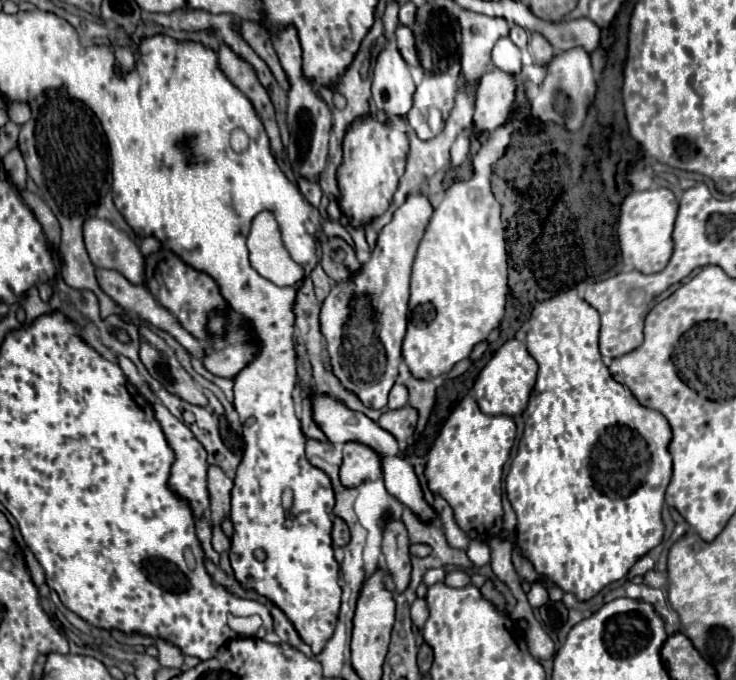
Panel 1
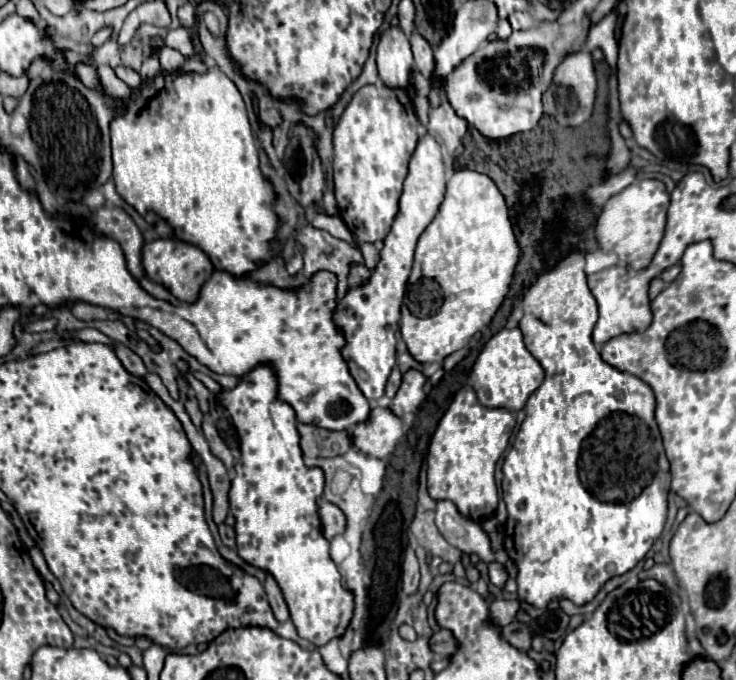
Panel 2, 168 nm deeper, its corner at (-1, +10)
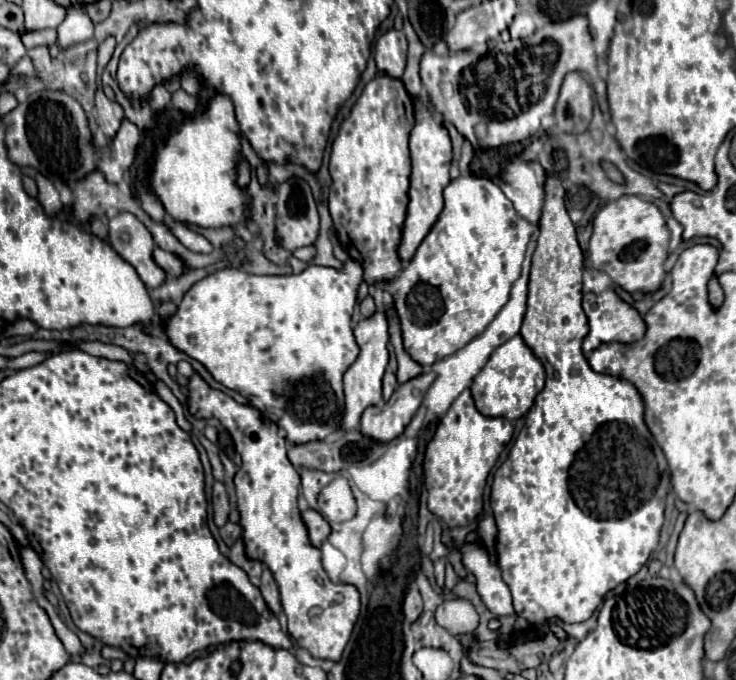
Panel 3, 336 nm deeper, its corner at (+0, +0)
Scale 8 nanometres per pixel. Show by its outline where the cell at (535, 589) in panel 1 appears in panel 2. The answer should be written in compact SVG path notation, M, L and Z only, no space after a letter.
M572 250L566 258L562 258L552 270L542 272L536 282L526 290L524 294L524 318L520 320L520 330L524 334L524 344L526 348L538 358L538 362L544 366L546 378L544 384L528 398L526 402L526 418L520 426L520 432L516 434L516 442L512 446L512 450L508 452L508 456L504 458L504 466L502 466L502 498L506 502L506 510L508 510L508 520L504 526L504 550L506 554L514 560L516 568L518 568L518 598L528 602L534 608L546 608L550 604L550 600L562 600L568 598L572 600L576 606L584 606L588 604L598 590L614 576L620 576L628 570L632 570L652 548L652 544L660 538L664 524L666 524L666 498L668 498L668 460L664 454L664 446L662 446L662 436L660 430L656 426L654 420L654 408L656 408L656 400L652 394L652 388L642 382L640 378L636 378L634 374L628 372L620 372L614 366L606 364L600 358L600 352L594 348L592 344L592 330L598 318L598 306L596 300L592 298L592 292L588 290L586 284L586 274L584 274L584 254L578 250Z

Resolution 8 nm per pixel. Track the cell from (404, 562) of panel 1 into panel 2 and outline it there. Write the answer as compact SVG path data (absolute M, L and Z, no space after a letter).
M412 548L406 550L404 564L402 564L402 584L404 584L404 594L416 594L418 592L418 582L420 582L420 570L418 570L418 560Z

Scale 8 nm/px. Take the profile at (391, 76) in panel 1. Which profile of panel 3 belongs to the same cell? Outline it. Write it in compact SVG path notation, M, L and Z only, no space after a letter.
M389 30L377 40L375 62L381 72L387 72L387 76L401 78L405 70L405 58L407 58L407 40L403 32Z

